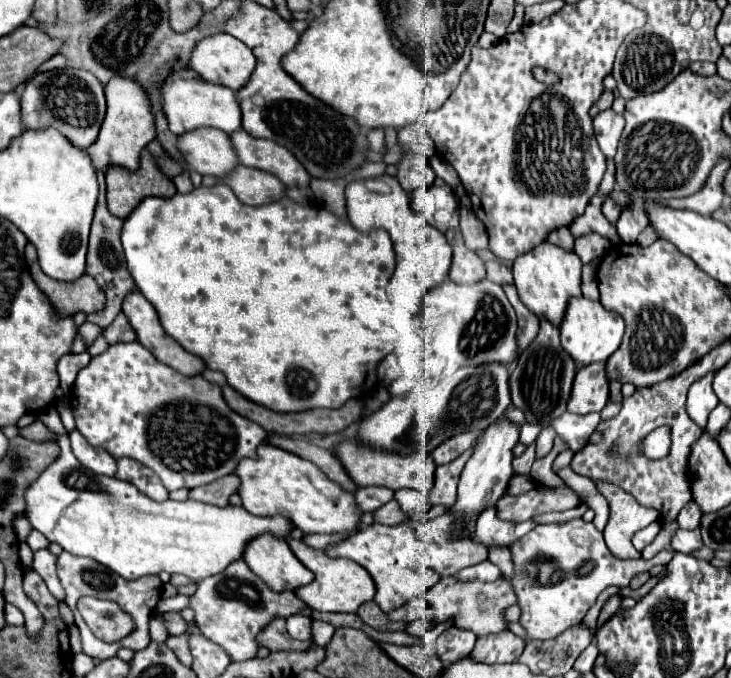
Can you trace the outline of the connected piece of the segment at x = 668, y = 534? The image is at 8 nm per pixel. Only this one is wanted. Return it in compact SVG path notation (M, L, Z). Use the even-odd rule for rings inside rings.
M676 519L670 524L663 526L654 541L643 549L642 558L649 560L664 549L670 550L671 539L678 528Z

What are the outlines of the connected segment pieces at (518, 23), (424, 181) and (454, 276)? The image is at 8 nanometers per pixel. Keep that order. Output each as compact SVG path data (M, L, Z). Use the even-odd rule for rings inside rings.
M516 5L514 9L514 17L512 21L507 26L507 33L512 34L515 33L524 26L524 12L525 7L522 5Z
M403 154L403 160L399 162L399 184L405 192L415 192L417 188L429 186L435 180L435 172L429 166L429 162L419 154Z
M449 230L445 232L445 236L453 248L453 262L451 262L449 278L455 284L475 284L479 280L485 280L483 260L465 246L463 234L459 230Z

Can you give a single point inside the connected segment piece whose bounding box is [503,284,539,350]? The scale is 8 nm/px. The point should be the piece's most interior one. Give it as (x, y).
(528, 324)

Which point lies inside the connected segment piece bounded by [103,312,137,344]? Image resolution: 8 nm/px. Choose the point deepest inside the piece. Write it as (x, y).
(120, 331)

